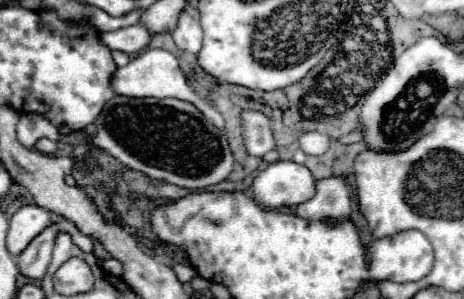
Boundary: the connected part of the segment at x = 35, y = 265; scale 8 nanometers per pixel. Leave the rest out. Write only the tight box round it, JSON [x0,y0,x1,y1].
[17,219,93,279]

